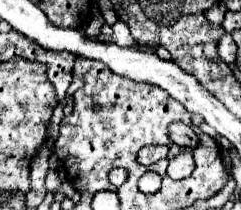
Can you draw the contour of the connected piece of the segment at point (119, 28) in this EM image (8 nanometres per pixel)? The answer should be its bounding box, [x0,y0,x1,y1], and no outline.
[107,20,139,46]

